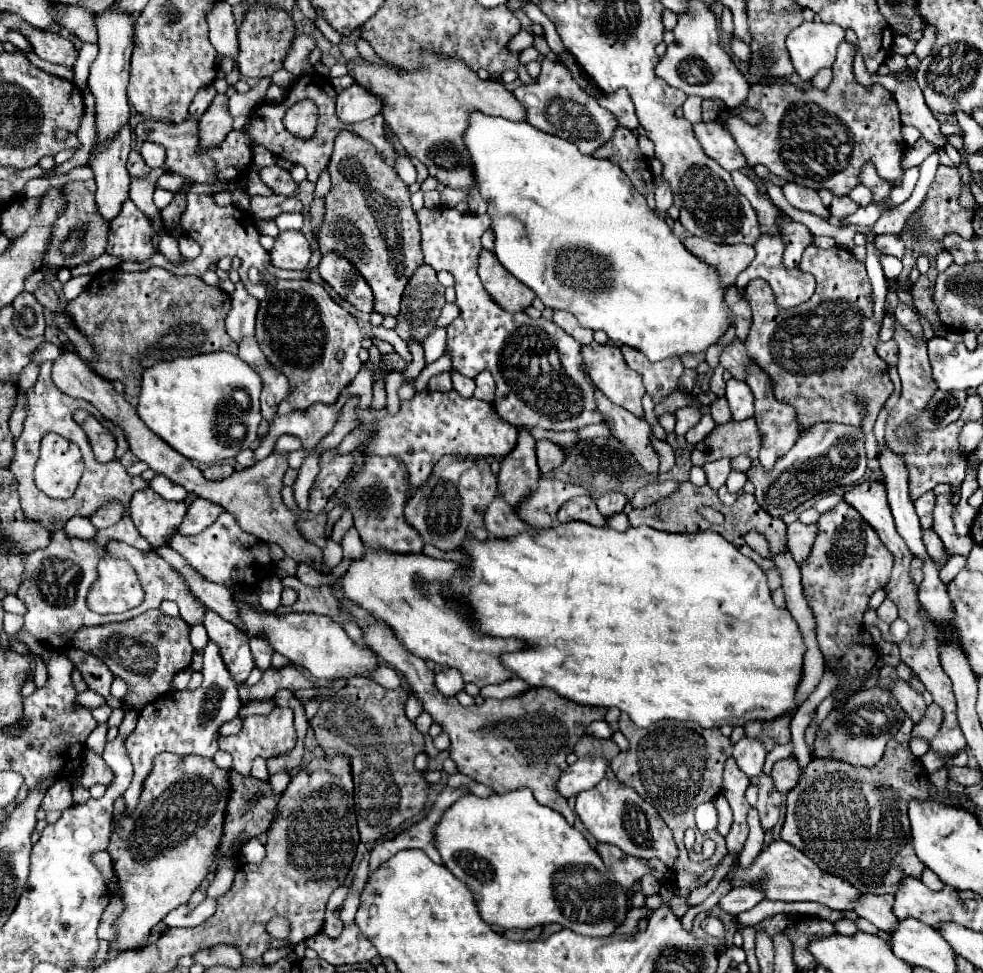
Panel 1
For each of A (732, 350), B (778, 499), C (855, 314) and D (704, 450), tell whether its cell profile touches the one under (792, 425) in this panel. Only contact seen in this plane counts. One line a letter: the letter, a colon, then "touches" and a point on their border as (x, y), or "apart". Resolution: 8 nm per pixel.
A: touches (747, 369)
B: touches (782, 454)
C: touches (787, 404)
D: touches (760, 436)

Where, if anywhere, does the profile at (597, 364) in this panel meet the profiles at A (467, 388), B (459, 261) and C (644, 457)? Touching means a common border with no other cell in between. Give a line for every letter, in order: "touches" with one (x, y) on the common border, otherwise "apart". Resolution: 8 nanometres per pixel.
A: apart
B: touches (581, 356)
C: touches (619, 405)

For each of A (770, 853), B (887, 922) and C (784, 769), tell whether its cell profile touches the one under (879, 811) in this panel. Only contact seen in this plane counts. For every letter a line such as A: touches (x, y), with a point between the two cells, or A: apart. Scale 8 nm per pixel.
A: touches (819, 865)
B: touches (878, 894)
C: touches (793, 787)

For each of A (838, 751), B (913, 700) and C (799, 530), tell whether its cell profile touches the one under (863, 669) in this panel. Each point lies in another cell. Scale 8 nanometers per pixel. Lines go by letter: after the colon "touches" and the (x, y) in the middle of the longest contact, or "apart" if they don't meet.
A: touches (848, 698)
B: apart
C: touches (813, 544)

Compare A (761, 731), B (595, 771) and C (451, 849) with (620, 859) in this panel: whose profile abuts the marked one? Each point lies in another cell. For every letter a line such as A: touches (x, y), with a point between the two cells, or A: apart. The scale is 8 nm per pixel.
A: apart
B: apart
C: touches (609, 870)

